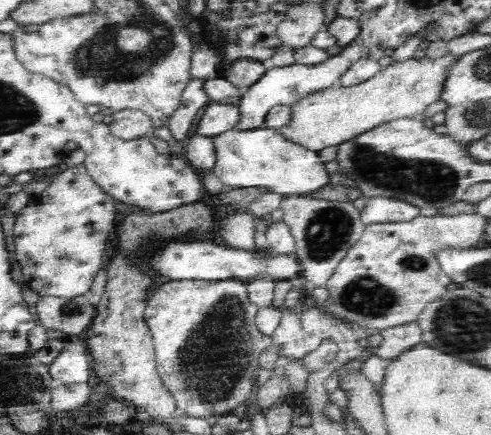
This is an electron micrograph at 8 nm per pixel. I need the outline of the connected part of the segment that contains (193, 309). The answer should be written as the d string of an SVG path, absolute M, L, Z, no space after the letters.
M171 279L170 281L161 281L159 286L153 291L152 296L148 298L144 317L149 325L152 340L154 341L157 374L161 377L161 382L166 388L166 392L169 392L170 396L174 398L174 404L179 413L195 418L208 419L211 415L221 416L231 413L237 406L249 405L252 402L252 396L256 387L255 378L259 370L258 359L272 344L272 338L263 335L253 322L257 310L259 310L259 307L252 304L249 297L247 297L247 282L235 279L220 281Z

